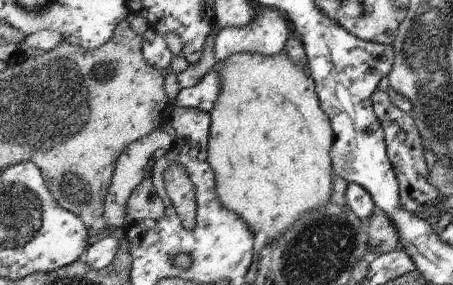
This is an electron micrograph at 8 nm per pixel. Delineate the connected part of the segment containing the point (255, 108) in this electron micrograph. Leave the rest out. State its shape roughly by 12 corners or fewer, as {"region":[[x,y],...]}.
{"region":[[218,63],[216,197],[268,243],[330,201],[309,67]]}

